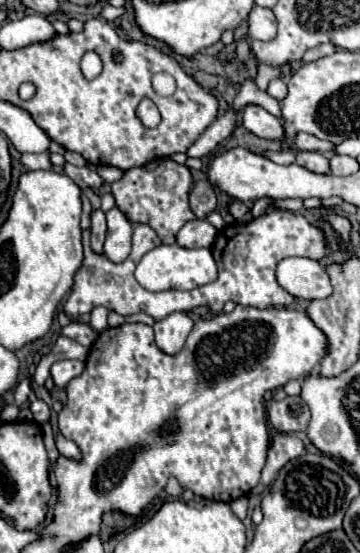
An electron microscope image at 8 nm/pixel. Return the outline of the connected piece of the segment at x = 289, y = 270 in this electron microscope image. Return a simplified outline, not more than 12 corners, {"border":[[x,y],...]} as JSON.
{"border":[[285,258],[277,282],[303,300],[329,298],[333,286],[317,260]]}

